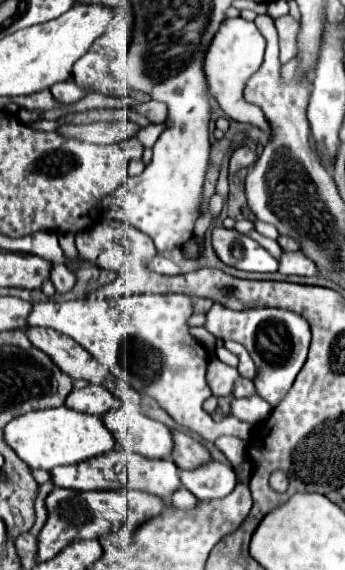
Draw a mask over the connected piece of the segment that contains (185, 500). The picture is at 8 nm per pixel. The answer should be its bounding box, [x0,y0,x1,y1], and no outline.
[171,487,197,509]

